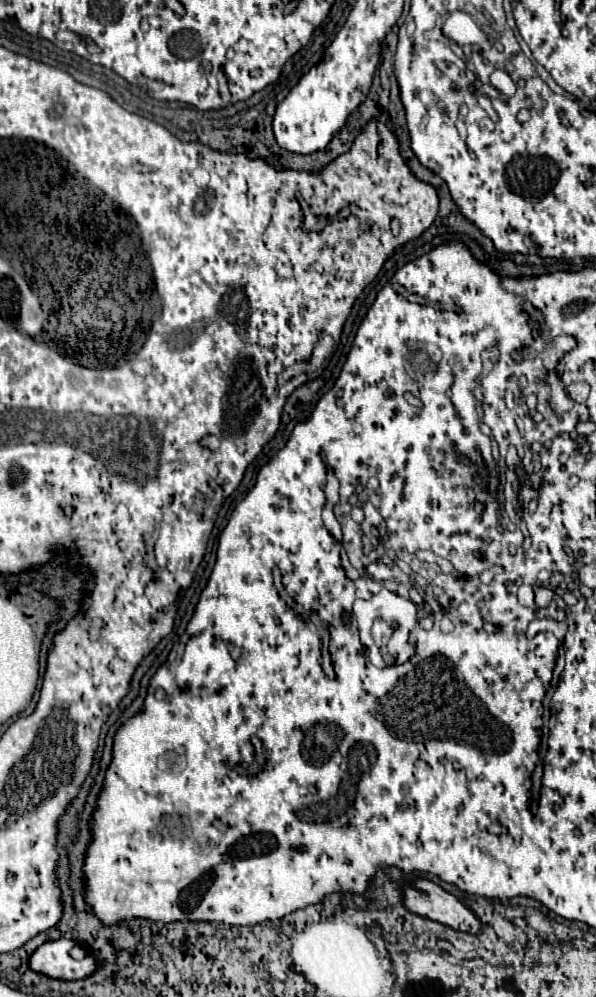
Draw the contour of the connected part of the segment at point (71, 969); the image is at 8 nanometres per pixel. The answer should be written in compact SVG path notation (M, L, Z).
M70 938L48 940L40 948L34 950L28 964L34 972L50 976L50 978L60 978L60 980L86 978L88 974L94 972L96 960L92 960L92 958L74 960L70 956L70 950L74 946L76 946L76 942Z

